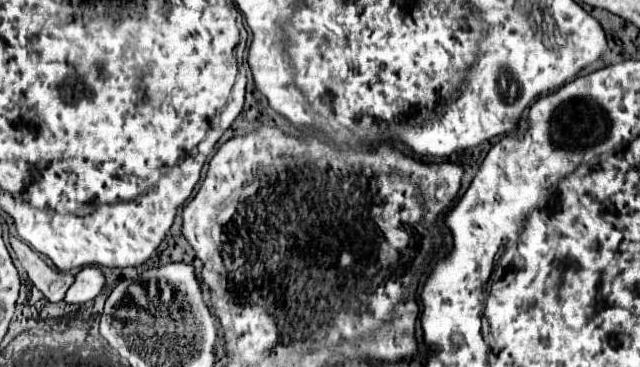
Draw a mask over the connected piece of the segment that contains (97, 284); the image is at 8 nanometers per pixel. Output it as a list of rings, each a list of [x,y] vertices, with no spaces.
[[[86,266],[76,274],[74,284],[68,288],[64,302],[68,304],[82,304],[94,300],[104,286],[104,276],[96,266]]]

